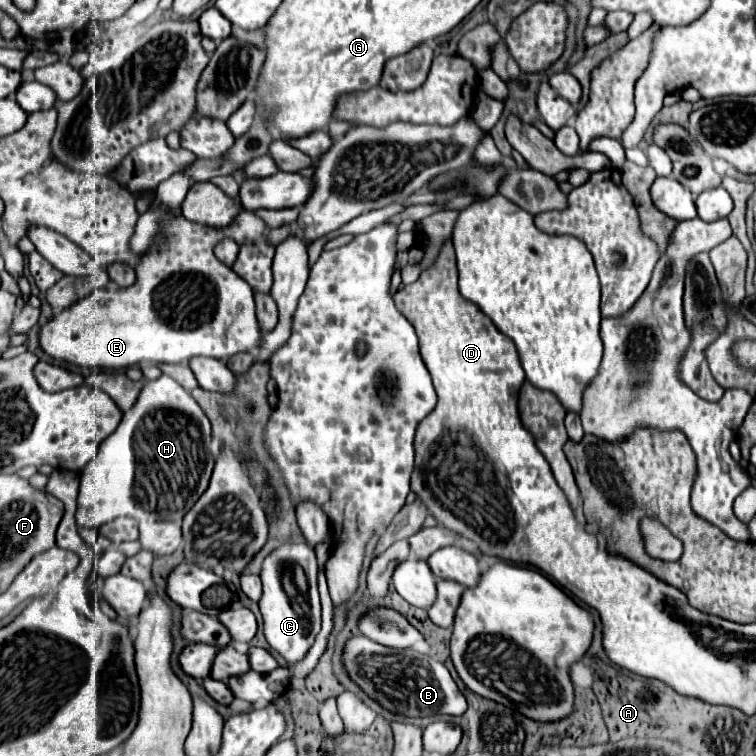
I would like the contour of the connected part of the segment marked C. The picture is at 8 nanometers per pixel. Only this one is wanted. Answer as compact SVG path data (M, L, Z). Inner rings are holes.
M292 544L274 550L262 566L262 584L264 594L260 600L260 612L264 618L264 636L268 644L288 662L298 664L306 658L308 650L312 648L320 628L320 596L318 596L318 560L314 548L308 544ZM302 572L306 580L306 588L298 588L296 574ZM292 586L292 592L290 592Z

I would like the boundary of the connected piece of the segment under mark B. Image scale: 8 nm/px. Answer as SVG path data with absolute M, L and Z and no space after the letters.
M352 636L344 644L342 664L350 680L360 686L368 698L376 700L384 710L406 718L426 716L462 716L466 712L466 698L452 680L448 668L434 658L414 650L384 648L364 636Z

